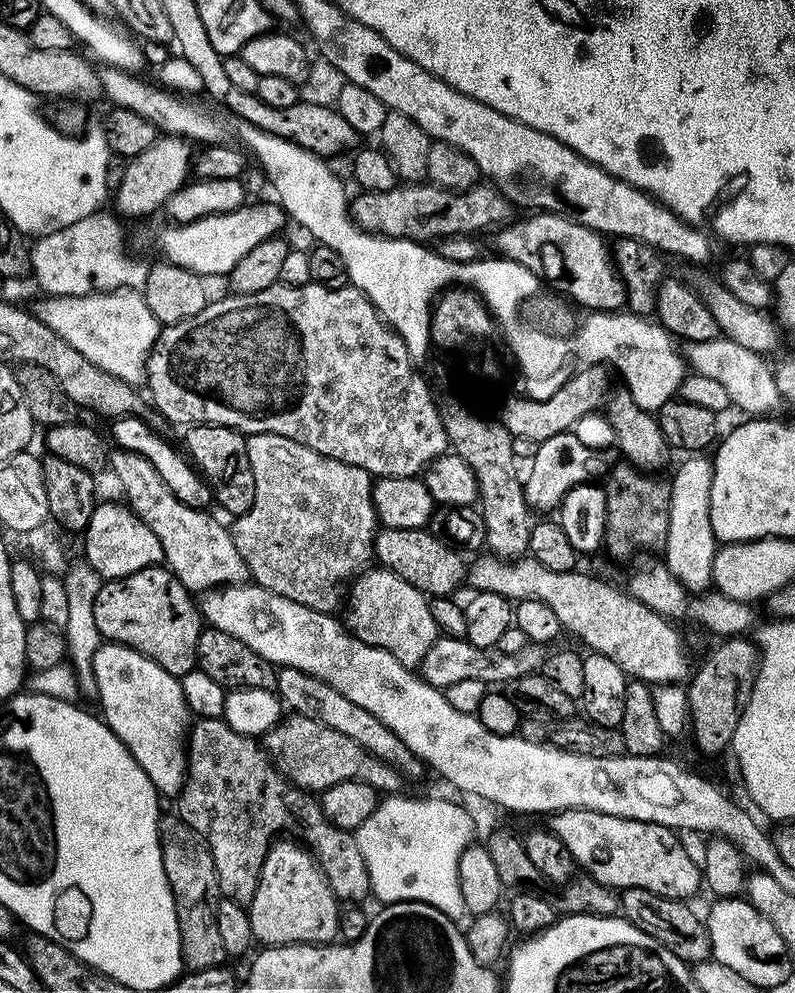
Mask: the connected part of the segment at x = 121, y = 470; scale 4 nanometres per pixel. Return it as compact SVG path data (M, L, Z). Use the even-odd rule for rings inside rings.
M113 447L108 453L110 472L116 475L120 488L124 491L123 499L150 530L154 530L158 542L162 542L164 564L182 582L182 586L193 594L207 594L213 590L227 588L234 584L243 584L249 579L248 567L234 546L234 538L227 527L223 528L207 511L191 508L178 498L162 482L158 470L142 458L125 448Z

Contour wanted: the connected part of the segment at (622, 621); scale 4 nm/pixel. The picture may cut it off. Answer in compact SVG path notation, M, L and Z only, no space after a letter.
M491 554L481 555L481 560L471 561L470 567L466 572L466 580L470 585L473 584L473 589L476 592L493 592L494 594L502 594L507 600L513 602L517 600L525 600L526 598L538 598L540 602L546 602L548 606L553 607L554 614L558 614L558 622L561 629L565 633L573 632L574 635L584 639L585 649L597 652L598 654L606 654L606 658L610 658L618 666L622 666L622 670L631 679L643 680L645 684L649 686L655 686L658 684L678 684L687 681L690 676L690 668L688 670L688 652L684 649L684 640L680 637L680 632L675 623L669 622L665 617L659 616L654 610L650 610L650 606L646 606L642 602L638 602L633 596L628 595L627 591L623 587L615 588L612 584L607 584L604 580L599 580L596 576L587 576L586 573L580 572L581 570L573 570L570 572L555 572L554 570L546 570L546 566L542 566L542 562L538 562L533 556L527 554L513 559L513 560L501 560L498 556Z

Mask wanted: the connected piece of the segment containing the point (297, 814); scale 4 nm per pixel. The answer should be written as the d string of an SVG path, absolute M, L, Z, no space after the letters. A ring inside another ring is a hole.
M200 718L191 725L186 751L188 770L184 778L184 789L178 797L178 815L202 837L206 846L210 846L223 899L245 906L251 904L254 890L260 881L264 859L278 834L291 834L302 841L304 847L315 856L337 901L362 902L358 900L369 899L372 883L366 870L366 858L362 858L362 850L358 850L355 835L331 824L326 814L322 814L322 806L313 793L297 788L285 776L281 776L272 757L253 737L238 734L222 718Z

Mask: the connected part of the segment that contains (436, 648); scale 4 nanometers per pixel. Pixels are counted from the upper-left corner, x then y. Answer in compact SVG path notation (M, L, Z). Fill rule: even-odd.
M441 635L434 646L426 650L426 658L422 658L418 672L425 684L441 690L454 686L454 682L467 682L469 678L489 686L508 686L519 676L535 673L543 665L544 657L545 653L536 646L523 648L519 654L506 654L501 648L483 648L466 639Z

